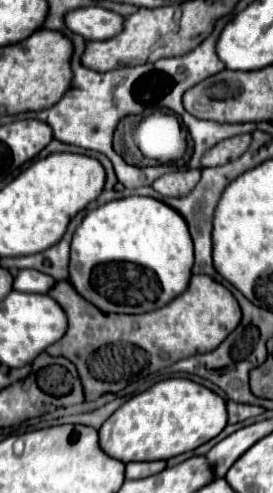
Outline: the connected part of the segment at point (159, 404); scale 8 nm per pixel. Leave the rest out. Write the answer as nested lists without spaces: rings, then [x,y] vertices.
[[[169,378],[121,404],[99,428],[105,454],[121,462],[169,460],[215,438],[227,426],[225,400],[187,378]]]

